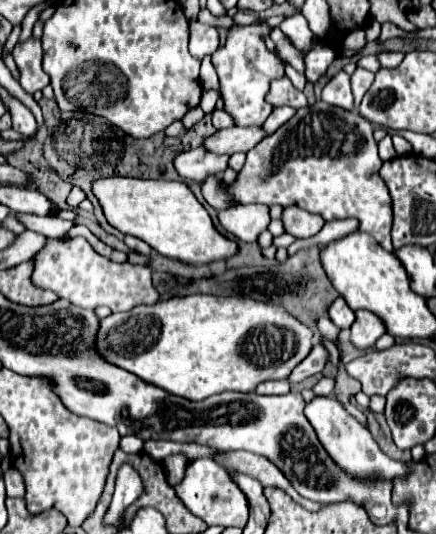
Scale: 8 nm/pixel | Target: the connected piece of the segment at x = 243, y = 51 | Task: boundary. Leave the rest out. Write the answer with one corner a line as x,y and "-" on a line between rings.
256,20
252,24
234,24
226,32
226,44
220,46
212,54
212,66
216,68
216,74
220,78
222,86
222,98
226,104
226,112
230,112
238,126
258,126
262,124
274,106
266,102
266,94
270,90
270,82
274,78
284,76
284,62
266,48
266,36
270,36
272,26
264,20

